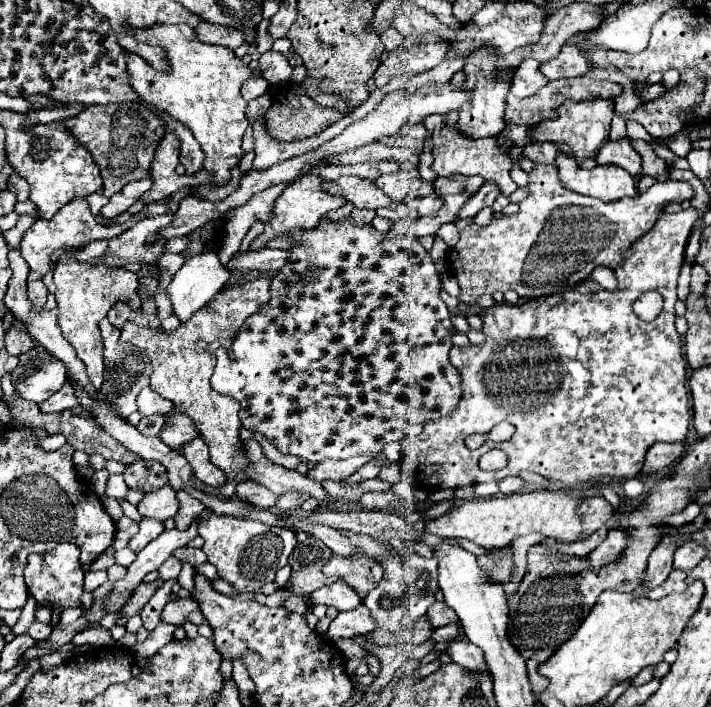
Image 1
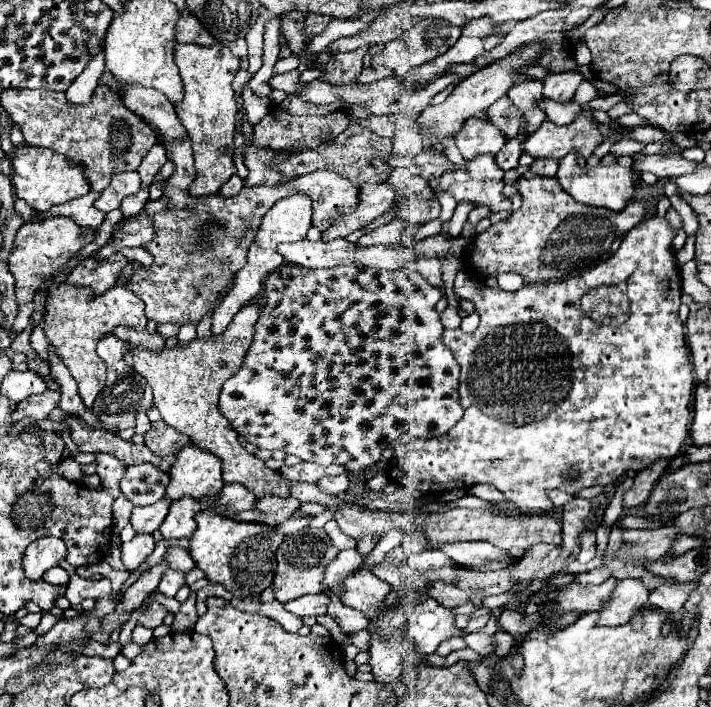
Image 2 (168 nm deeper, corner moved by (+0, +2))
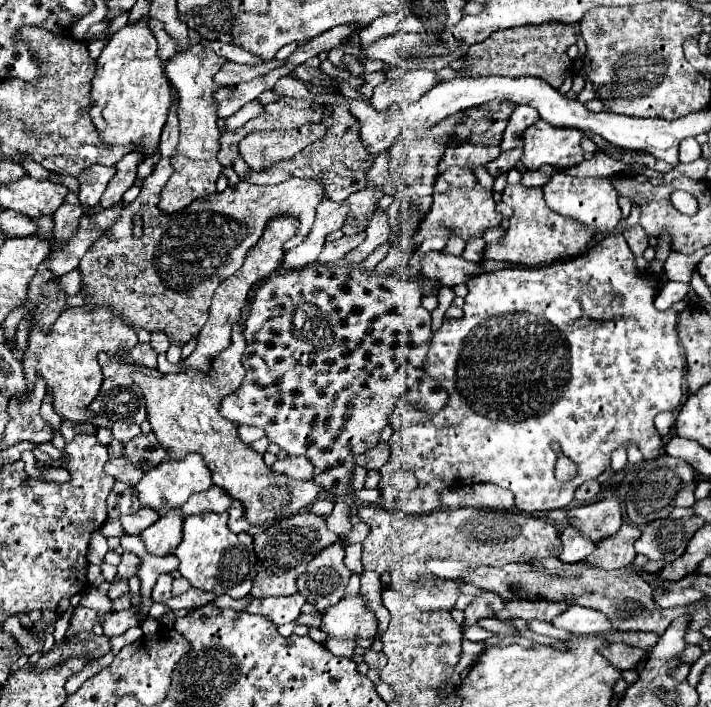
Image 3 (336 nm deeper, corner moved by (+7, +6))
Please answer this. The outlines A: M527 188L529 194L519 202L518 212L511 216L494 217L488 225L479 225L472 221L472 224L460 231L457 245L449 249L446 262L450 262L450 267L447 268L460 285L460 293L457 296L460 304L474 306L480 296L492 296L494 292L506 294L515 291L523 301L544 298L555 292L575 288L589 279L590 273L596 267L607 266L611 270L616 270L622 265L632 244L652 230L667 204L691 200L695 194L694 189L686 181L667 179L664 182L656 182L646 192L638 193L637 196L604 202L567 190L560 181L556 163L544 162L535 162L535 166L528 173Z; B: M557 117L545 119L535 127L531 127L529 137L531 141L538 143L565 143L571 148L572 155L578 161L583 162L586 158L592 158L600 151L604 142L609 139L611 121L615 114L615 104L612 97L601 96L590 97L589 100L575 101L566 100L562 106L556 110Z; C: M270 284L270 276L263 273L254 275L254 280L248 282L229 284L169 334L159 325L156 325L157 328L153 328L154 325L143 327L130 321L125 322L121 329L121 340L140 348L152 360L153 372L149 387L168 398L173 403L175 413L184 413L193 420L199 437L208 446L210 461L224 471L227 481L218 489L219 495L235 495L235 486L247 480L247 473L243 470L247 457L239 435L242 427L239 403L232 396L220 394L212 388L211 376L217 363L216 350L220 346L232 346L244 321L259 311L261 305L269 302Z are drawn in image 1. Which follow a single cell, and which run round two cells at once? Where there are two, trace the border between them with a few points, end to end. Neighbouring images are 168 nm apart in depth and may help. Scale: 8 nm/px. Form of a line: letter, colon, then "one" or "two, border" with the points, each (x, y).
A: one
B: one
C: one

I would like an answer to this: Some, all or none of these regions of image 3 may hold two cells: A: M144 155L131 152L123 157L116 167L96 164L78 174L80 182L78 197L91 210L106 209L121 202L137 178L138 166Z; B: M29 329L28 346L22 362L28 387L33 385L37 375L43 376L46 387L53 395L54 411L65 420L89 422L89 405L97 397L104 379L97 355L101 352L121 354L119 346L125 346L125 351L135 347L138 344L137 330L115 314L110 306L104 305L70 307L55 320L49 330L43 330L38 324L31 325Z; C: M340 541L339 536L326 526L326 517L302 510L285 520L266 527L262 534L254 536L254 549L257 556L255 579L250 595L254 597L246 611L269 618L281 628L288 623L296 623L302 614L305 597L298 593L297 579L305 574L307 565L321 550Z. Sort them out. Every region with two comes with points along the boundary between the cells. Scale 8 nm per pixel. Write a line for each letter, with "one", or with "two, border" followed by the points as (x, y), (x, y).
A: two, border (116, 167), (114, 175), (108, 181), (100, 196), (98, 201), (99, 207)
B: one
C: two, border (297, 593), (286, 596), (254, 598)

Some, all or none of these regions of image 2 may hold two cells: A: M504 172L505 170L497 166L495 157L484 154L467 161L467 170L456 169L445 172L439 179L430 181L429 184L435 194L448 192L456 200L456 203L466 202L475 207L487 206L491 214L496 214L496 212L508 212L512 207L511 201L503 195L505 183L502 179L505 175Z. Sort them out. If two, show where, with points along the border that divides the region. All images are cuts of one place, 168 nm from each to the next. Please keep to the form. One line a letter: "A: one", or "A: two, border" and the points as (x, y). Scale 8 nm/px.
A: one

